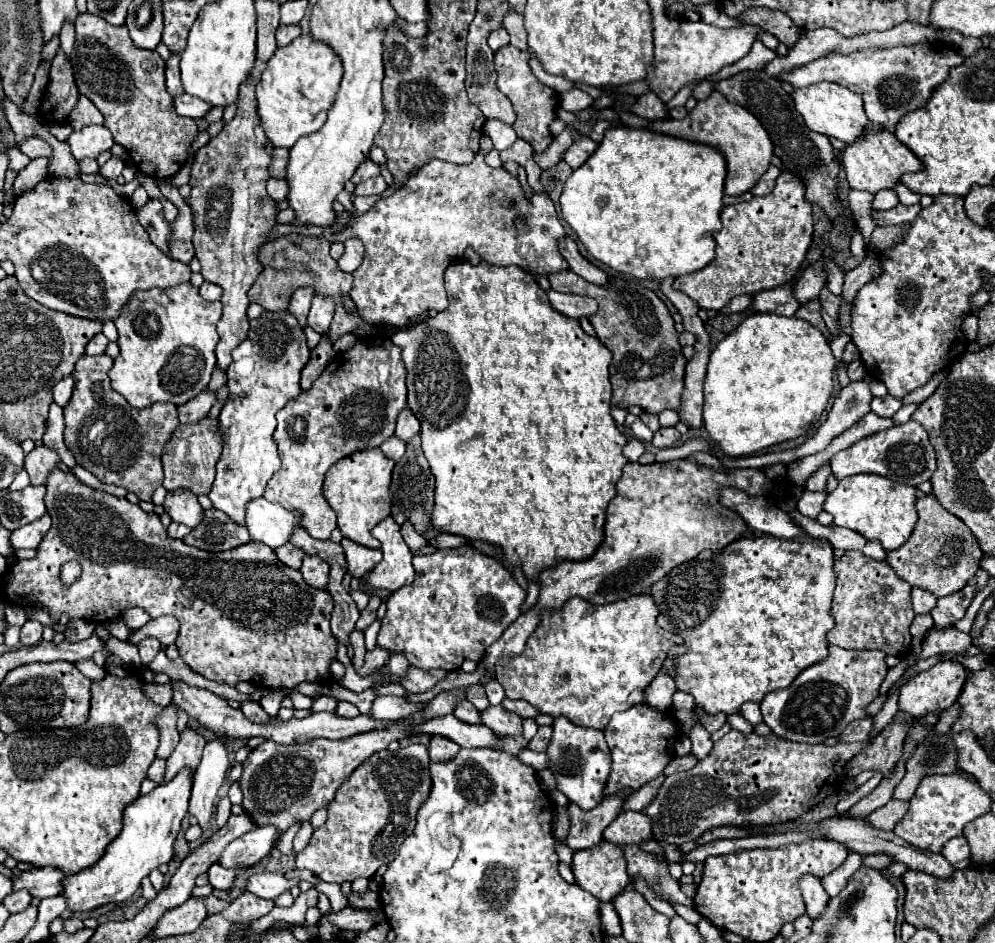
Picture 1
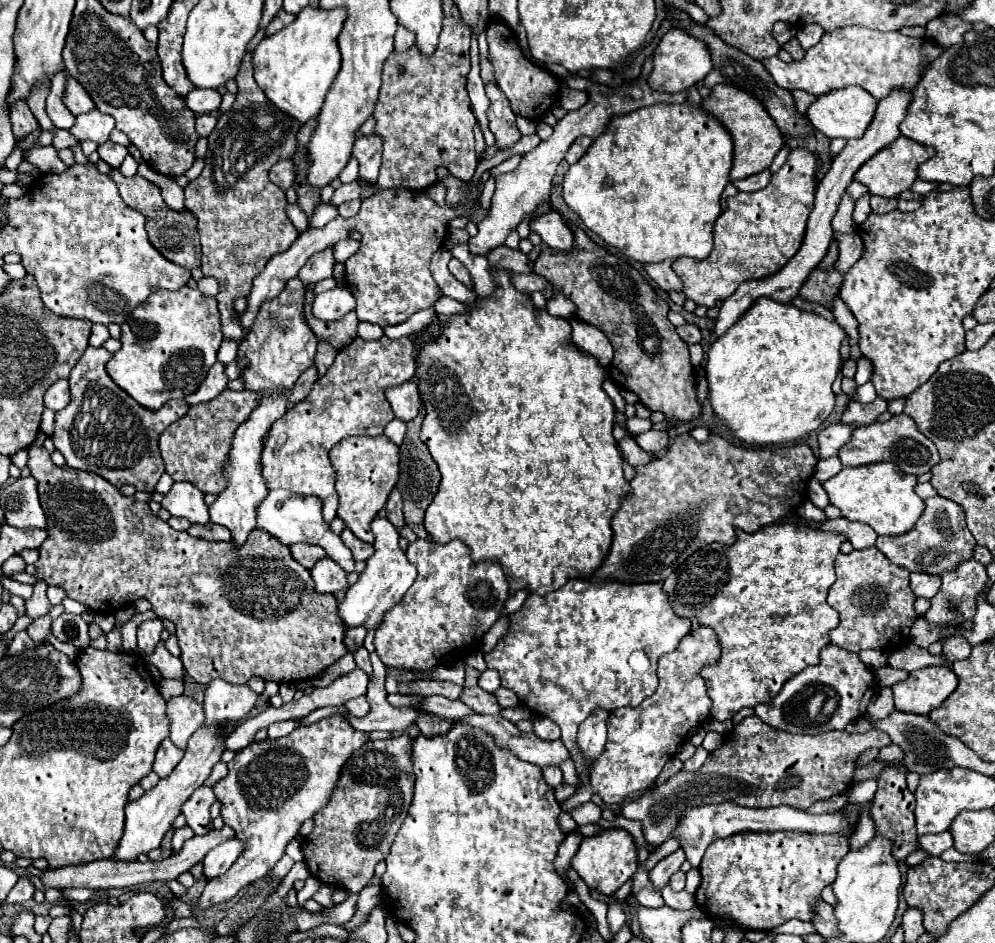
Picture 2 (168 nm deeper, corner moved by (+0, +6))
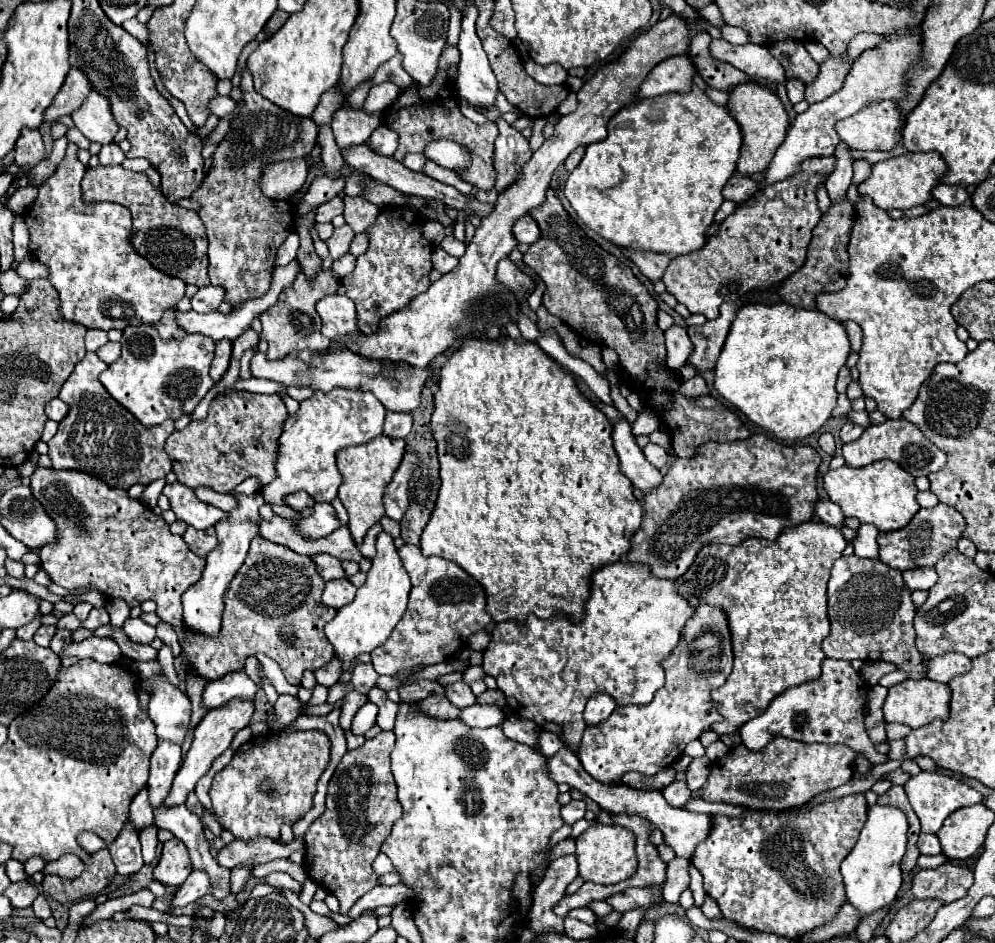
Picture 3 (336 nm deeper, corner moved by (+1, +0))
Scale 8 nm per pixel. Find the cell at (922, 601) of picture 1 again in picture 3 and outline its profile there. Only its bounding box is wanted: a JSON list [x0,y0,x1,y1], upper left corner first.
[903,568,937,590]

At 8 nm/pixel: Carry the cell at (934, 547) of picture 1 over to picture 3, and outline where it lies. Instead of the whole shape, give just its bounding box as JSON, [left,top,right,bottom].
[879,504,963,570]

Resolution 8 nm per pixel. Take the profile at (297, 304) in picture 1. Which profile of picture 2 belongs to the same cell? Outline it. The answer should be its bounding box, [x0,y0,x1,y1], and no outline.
[298,246,336,288]

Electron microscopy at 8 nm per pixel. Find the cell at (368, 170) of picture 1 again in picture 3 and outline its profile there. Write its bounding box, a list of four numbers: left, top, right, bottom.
[371,124,399,156]

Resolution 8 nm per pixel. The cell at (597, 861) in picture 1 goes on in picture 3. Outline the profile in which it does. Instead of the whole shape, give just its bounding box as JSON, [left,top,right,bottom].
[575,824,637,884]

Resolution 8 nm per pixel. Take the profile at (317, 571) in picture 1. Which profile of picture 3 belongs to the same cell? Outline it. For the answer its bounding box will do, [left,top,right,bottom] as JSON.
[323,578,357,610]

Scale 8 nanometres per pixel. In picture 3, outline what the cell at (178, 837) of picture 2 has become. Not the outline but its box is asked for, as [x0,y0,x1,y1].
[153,838,191,886]

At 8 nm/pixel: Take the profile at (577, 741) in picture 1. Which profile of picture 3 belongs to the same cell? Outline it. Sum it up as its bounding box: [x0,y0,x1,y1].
[583,692,617,726]

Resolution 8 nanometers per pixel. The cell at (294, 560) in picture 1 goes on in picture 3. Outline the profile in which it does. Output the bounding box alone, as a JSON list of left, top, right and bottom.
[313,554,345,580]

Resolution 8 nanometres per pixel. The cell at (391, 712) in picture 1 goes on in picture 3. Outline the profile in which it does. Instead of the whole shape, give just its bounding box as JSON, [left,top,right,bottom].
[461,704,505,728]

